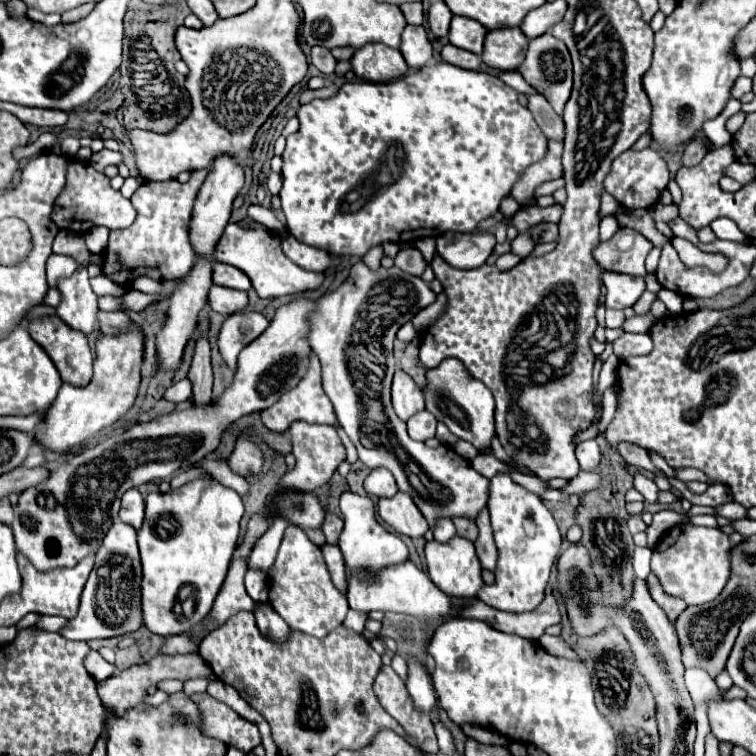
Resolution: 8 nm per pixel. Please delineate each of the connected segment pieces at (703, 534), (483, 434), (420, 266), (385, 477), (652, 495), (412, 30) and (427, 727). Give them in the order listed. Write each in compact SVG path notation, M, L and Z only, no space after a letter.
M683 521L659 539L653 551L651 571L659 577L665 593L683 597L687 605L703 605L715 599L729 579L729 549L729 537L721 529L693 527L689 521Z
M443 359L441 365L437 365L435 369L425 369L425 379L427 383L425 387L421 387L425 397L425 409L431 411L437 421L445 423L453 435L473 443L477 451L489 447L495 435L493 395L481 381L475 381L471 373L463 369L463 361Z
M405 247L397 253L395 267L403 269L405 273L411 273L411 275L423 275L423 271L427 267L427 261L423 259L423 255L417 247Z
M373 469L365 479L365 491L375 497L393 497L399 489L387 469Z
M637 473L633 475L633 487L645 497L645 501L657 503L657 485L653 485L653 479Z
M407 25L401 37L401 49L399 49L411 69L423 67L433 57L433 47L427 37L427 31L423 25Z
M389 665L381 667L373 691L383 709L401 723L411 739L419 743L419 749L427 751L429 755L437 755L437 737L431 721L413 707L403 679Z

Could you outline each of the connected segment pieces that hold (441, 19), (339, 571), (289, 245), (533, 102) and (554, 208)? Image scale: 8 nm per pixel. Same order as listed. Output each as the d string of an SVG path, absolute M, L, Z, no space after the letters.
M435 1L435 3L431 3L429 13L427 13L427 21L429 21L431 31L433 31L437 37L443 37L443 35L449 33L451 17L453 17L453 15L449 13L445 1Z
M323 545L321 551L323 551L323 557L325 557L327 569L331 573L333 585L345 595L347 593L347 577L345 577L345 561L343 561L339 547L337 545Z
M281 233L279 237L281 237L283 253L299 267L307 271L325 271L329 267L331 263L329 253L325 253L323 249L311 249L311 245L303 245L295 241L295 237L291 237L289 233Z
M529 95L529 105L527 105L539 123L541 131L553 139L553 141L563 141L563 119L553 111L549 101L543 95Z
M557 203L557 205L551 205L551 207L525 207L521 209L517 215L513 215L513 225L517 227L519 235L511 241L511 253L519 255L519 257L527 257L529 253L523 253L523 245L529 247L529 241L531 241L531 235L529 235L529 225L537 225L541 223L543 219L553 219L553 217L561 217L563 213L563 207Z

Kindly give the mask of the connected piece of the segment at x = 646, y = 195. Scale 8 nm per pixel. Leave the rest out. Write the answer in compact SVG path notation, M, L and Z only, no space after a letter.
M647 147L643 151L625 151L613 161L611 171L605 177L605 191L611 193L621 205L629 209L651 207L659 201L659 195L667 187L667 183L669 183L669 169L665 159L657 151Z

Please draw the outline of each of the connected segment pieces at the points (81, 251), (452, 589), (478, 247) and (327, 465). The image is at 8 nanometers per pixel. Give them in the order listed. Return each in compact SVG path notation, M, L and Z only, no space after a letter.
M61 229L61 231L57 233L57 237L55 237L53 253L71 255L71 257L75 257L77 263L87 261L87 247L85 247L83 235L77 235L77 233L71 233L71 231Z
M457 535L449 543L431 541L425 545L425 559L427 559L427 573L441 591L459 599L477 597L479 589L483 587L483 579L481 579L481 565L479 565L479 559L471 541Z
M443 233L437 237L437 253L453 267L475 269L487 261L495 237L481 233Z
M293 421L291 429L287 431L289 441L293 445L293 455L297 459L297 465L293 471L287 471L279 485L283 489L299 489L299 491L313 491L325 483L329 483L333 471L339 467L341 461L345 461L345 447L329 425L307 425L307 421Z

